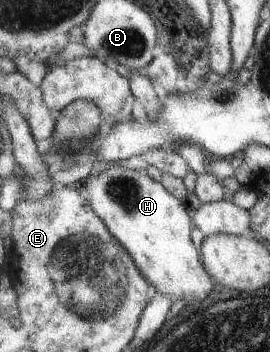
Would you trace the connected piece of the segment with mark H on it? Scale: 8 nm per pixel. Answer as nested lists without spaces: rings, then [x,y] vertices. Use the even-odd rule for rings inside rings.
[[[110,162],[109,168],[95,176],[91,176],[82,188],[88,198],[89,204],[97,212],[105,224],[112,231],[113,236],[127,248],[137,268],[145,274],[145,278],[155,286],[155,290],[169,296],[171,300],[180,298],[205,298],[209,292],[213,294],[219,290],[213,276],[207,272],[202,256],[199,256],[199,248],[193,244],[194,222],[187,212],[187,205],[176,195],[171,194],[162,181],[157,182],[151,176],[145,175],[142,169],[130,169],[121,162]]]

